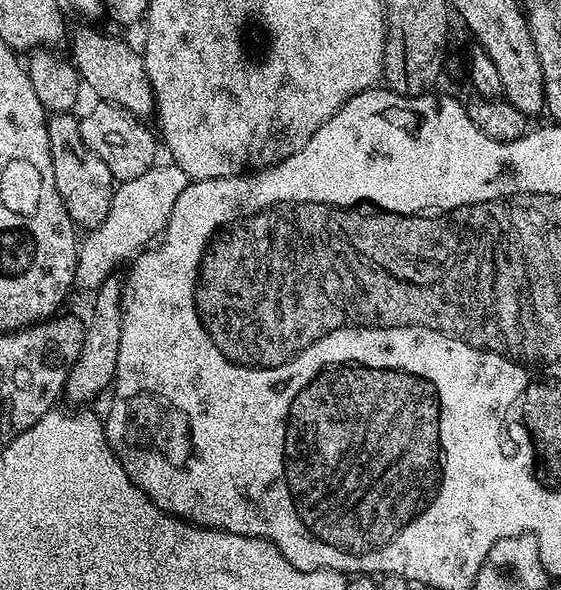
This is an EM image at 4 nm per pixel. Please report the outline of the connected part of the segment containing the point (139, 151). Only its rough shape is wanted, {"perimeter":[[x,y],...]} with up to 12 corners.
{"perimeter":[[101,101],[79,116],[82,141],[113,179],[157,162],[157,132]]}

